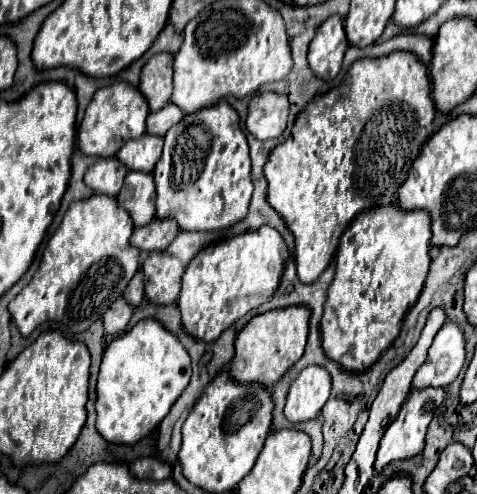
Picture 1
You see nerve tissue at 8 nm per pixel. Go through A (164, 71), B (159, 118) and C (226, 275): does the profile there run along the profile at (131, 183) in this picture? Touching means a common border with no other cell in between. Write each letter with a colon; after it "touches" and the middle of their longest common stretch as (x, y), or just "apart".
A: apart
B: apart
C: apart

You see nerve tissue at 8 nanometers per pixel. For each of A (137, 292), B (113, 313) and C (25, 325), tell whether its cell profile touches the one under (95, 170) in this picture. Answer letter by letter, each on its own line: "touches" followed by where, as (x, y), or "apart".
A: apart
B: apart
C: touches (105, 194)

